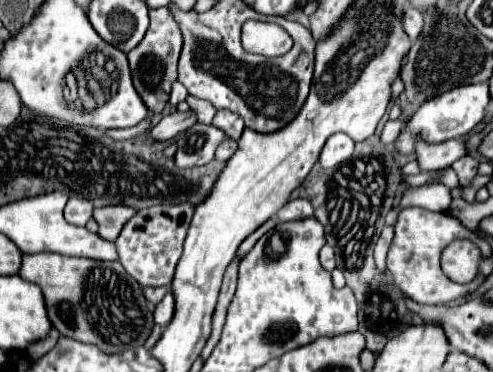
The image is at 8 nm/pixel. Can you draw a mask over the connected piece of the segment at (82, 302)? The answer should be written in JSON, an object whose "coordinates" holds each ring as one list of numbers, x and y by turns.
{"coordinates":[[34,254,24,256,20,276,42,288,48,316,62,336,94,344,104,354,120,354,126,348,142,346,154,328,142,286,118,260,100,262,90,258,60,258,60,254]]}

